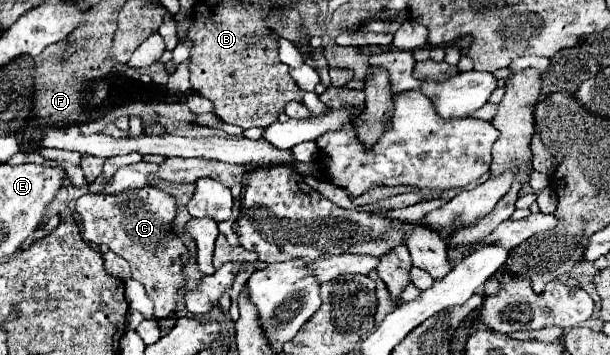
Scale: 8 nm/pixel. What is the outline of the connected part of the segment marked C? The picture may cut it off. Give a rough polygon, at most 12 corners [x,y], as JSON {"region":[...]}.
{"region":[[149,185],[75,201],[83,237],[131,265],[155,319],[185,287],[175,199]]}

